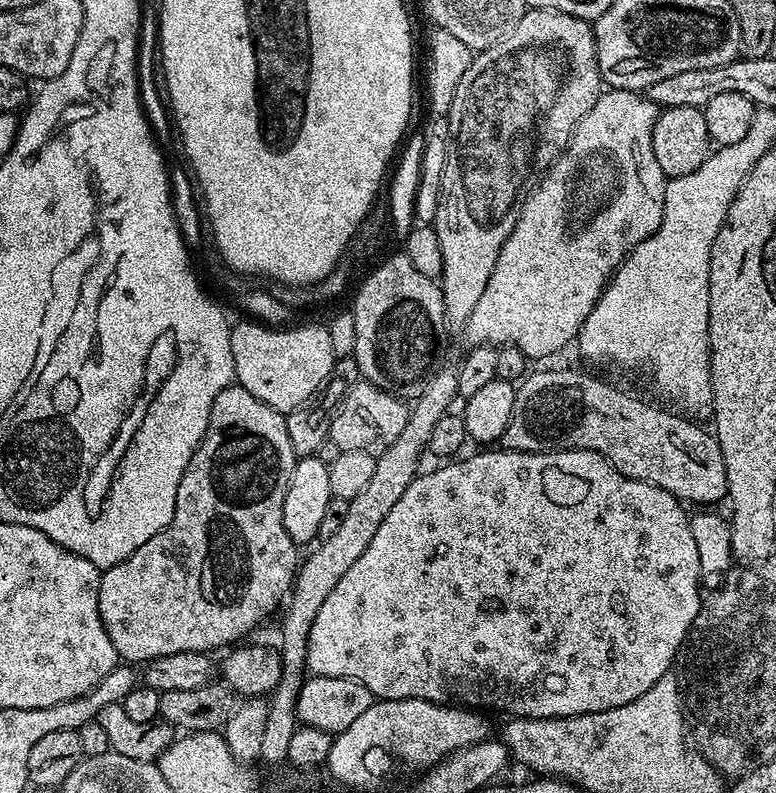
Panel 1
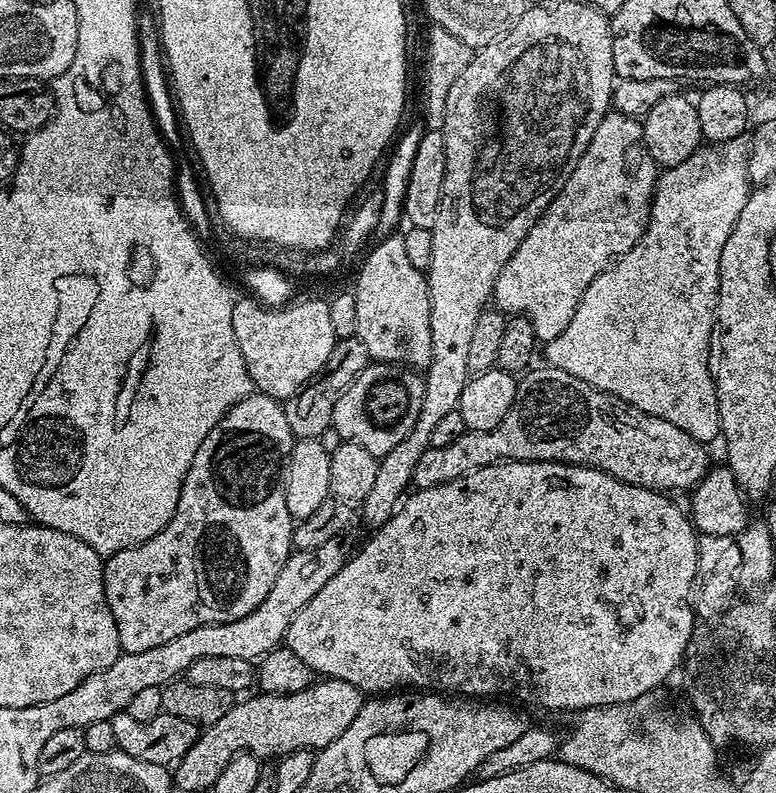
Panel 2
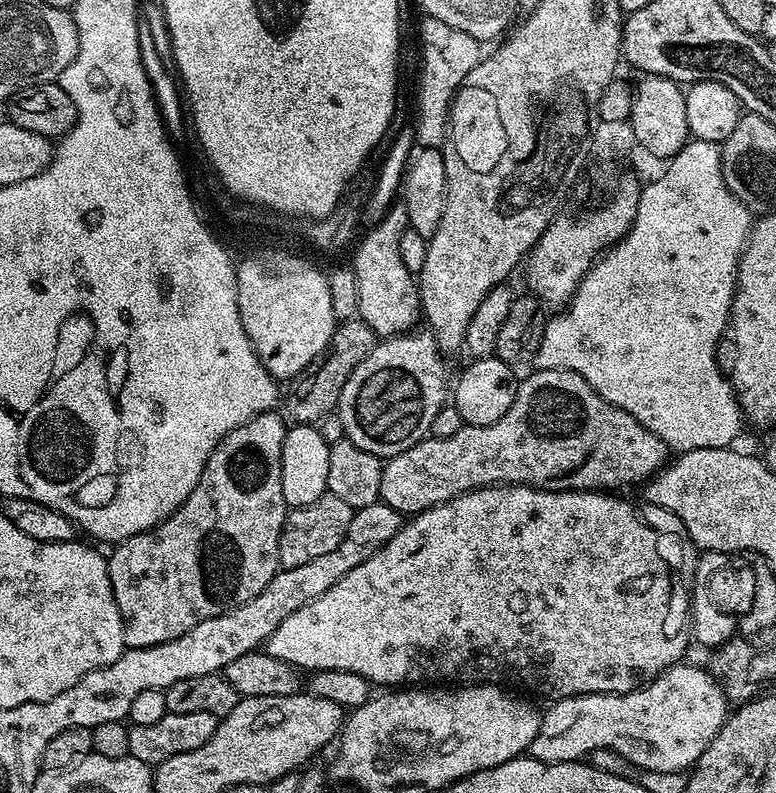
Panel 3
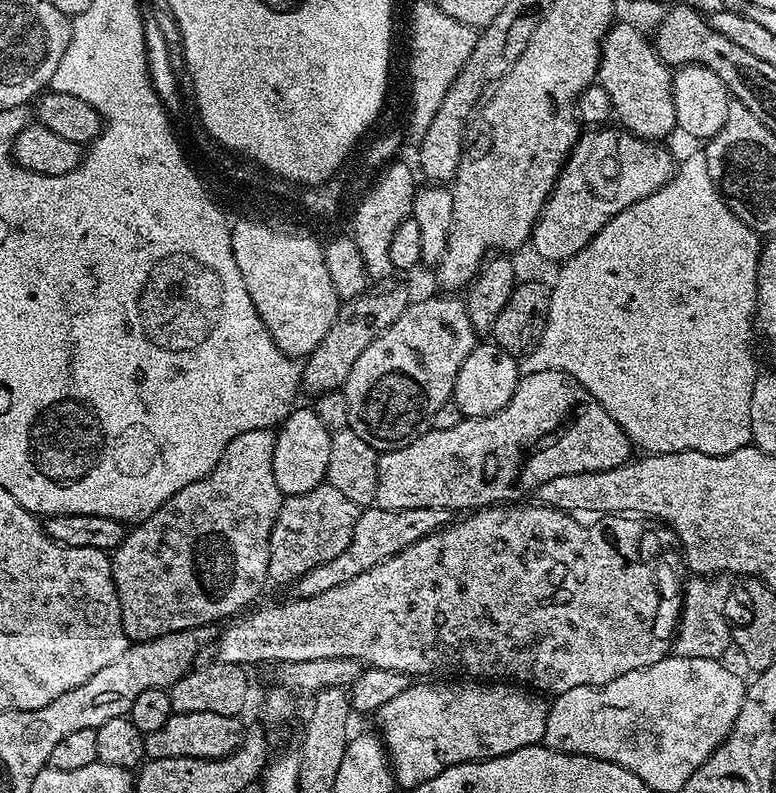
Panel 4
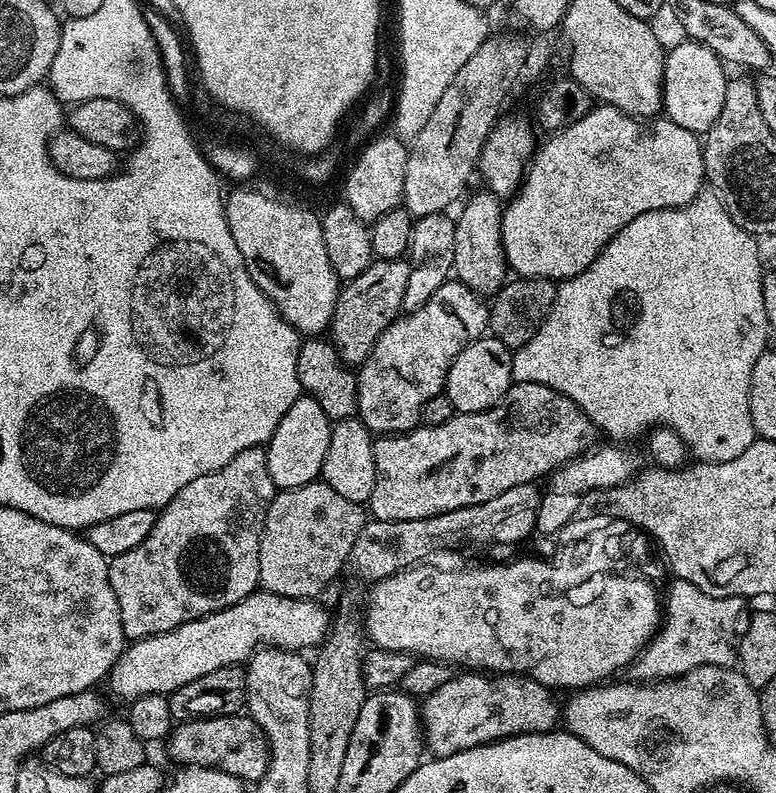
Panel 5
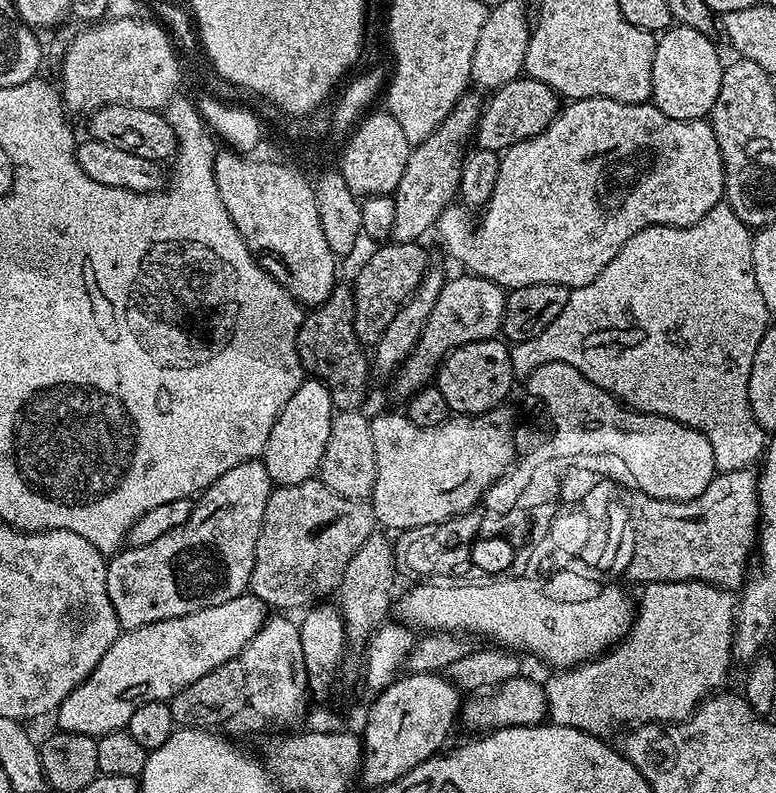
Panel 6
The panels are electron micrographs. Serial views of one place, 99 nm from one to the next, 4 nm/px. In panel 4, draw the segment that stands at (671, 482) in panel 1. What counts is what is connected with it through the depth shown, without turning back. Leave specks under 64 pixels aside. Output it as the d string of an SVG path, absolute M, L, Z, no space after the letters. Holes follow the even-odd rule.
M558 370L530 372L521 375L510 402L506 402L502 410L489 416L465 418L450 430L429 430L398 450L379 453L375 507L386 510L475 510L500 506L527 497L524 496L527 492L528 495L535 493L536 488L542 486L542 482L550 482L550 478L614 470L629 463L633 456L632 439L573 376Z

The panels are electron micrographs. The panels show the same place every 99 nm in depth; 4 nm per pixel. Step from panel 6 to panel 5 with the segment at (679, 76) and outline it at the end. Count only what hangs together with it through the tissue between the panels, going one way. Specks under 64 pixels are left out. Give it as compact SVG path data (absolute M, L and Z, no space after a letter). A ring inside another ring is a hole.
M681 39L681 44L676 44L673 48L667 49L664 57L664 107L663 115L675 122L678 126L683 126L685 130L697 134L707 134L718 122L718 114L722 114L722 102L726 102L726 86L730 79L726 74L726 65L723 60L719 60L705 44L698 40Z

